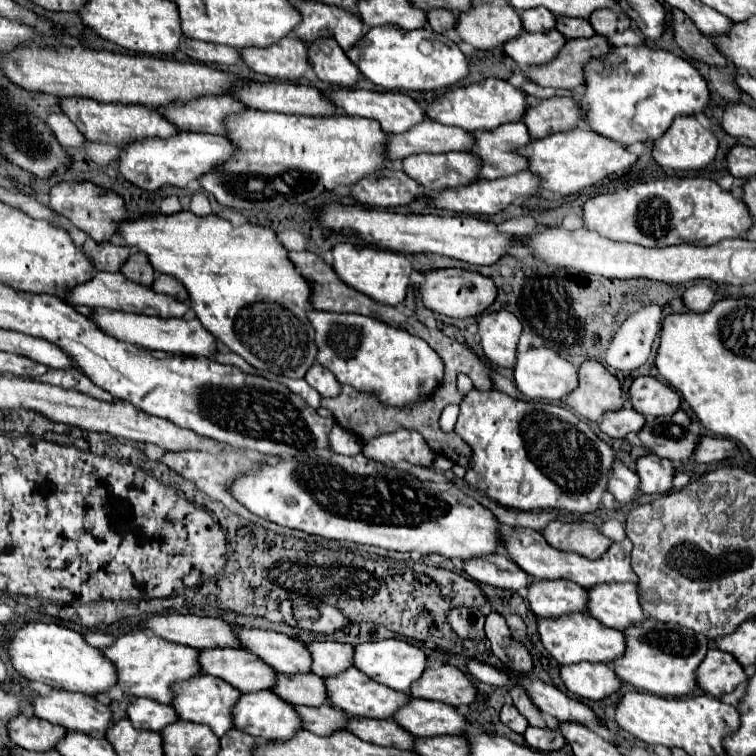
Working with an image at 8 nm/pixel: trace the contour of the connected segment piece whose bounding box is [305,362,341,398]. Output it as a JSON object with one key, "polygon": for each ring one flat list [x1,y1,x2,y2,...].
{"polygon":[[315,362,315,364,307,370,305,380,307,380,309,386,313,386,323,398,337,396,339,390,341,390,341,384,337,382,337,378,335,378,327,368,323,368,319,362]]}

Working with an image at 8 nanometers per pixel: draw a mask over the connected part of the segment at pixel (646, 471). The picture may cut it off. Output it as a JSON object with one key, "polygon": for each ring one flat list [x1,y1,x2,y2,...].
{"polygon":[[647,454,637,460,637,474,641,478,641,492,645,494,667,494,673,490,675,464,667,458,657,458,655,454]]}

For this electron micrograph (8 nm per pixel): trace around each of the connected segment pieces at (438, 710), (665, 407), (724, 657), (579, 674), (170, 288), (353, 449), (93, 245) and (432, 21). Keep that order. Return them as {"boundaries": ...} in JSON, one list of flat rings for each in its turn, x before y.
{"boundaries":[[[413,698,397,714,397,724,419,738,441,736,441,734,465,734,467,718,457,712,457,708,445,706,443,702,429,702,423,698]],[[639,376,629,388,631,406,643,416,667,416,679,408,679,394,651,376]],[[709,648,705,660,697,670,699,688,713,696,729,694,737,684,747,682,747,674,743,666,733,658,733,654,725,654,717,648]],[[579,662,571,666,561,666,561,678,565,686,587,700,603,700,621,688,621,678,607,664]],[[157,276,151,288,157,294,169,294,169,296,177,298,179,302,187,302,189,300,189,294,187,294,185,286,179,280,175,280,173,276]],[[339,424,333,426,333,432,331,432,329,440,331,440,331,448,333,448,333,452,337,452,337,454,353,456,353,454,357,454,357,452,361,450,361,442,359,442,353,434,345,432]],[[93,238,85,240,83,252,93,260,95,268,103,272,119,272,123,262,129,258,127,246,115,246,111,242,95,242]],[[431,10,427,18,429,26,439,34,445,34,447,30,453,30,453,26,457,26,457,16,449,10]]]}

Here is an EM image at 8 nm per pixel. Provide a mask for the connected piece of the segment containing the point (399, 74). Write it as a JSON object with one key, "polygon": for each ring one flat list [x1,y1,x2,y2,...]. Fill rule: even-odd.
{"polygon":[[379,26,379,28,369,28,363,36,363,40,353,46,347,56,351,60,355,60,357,68,361,70,363,76,367,76,373,84,385,88,385,90,443,90,449,88,461,80,465,80,469,76,469,62,465,58,465,54,459,50,459,46,451,40,447,40,445,36,439,36,435,32,427,30,401,30,401,26],[423,40,431,42,431,52,423,54,419,50,419,44]]}

